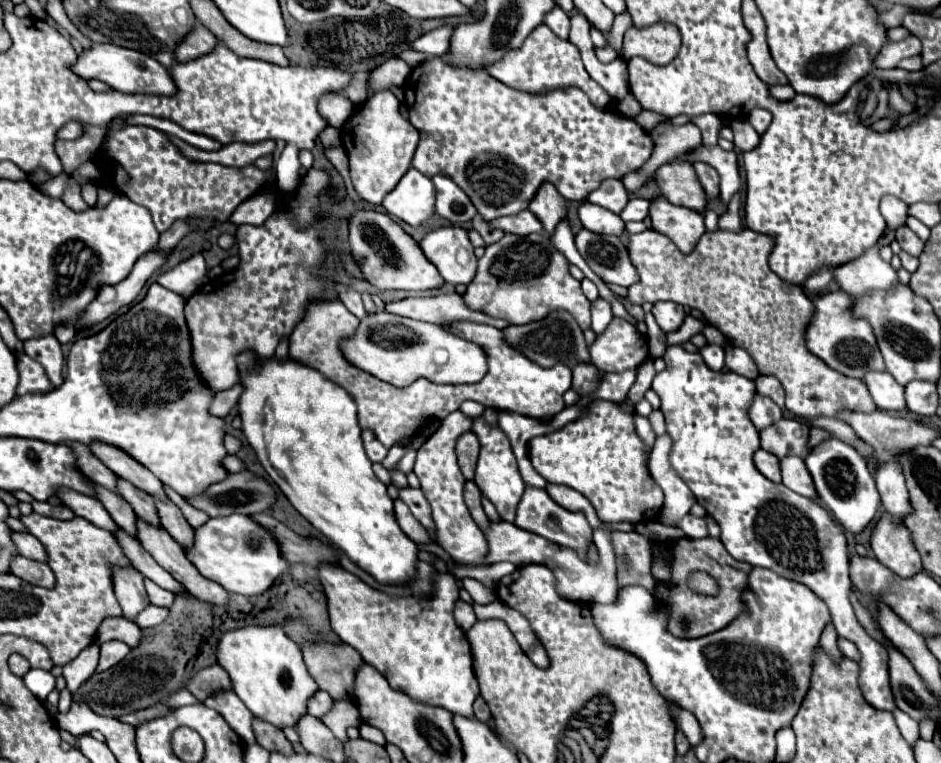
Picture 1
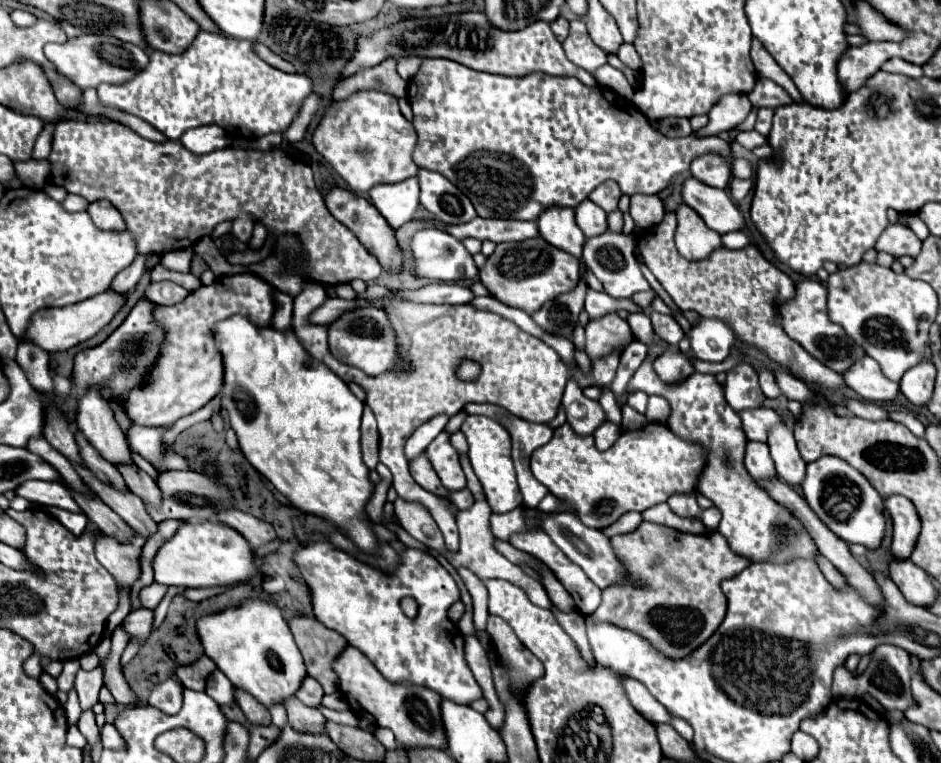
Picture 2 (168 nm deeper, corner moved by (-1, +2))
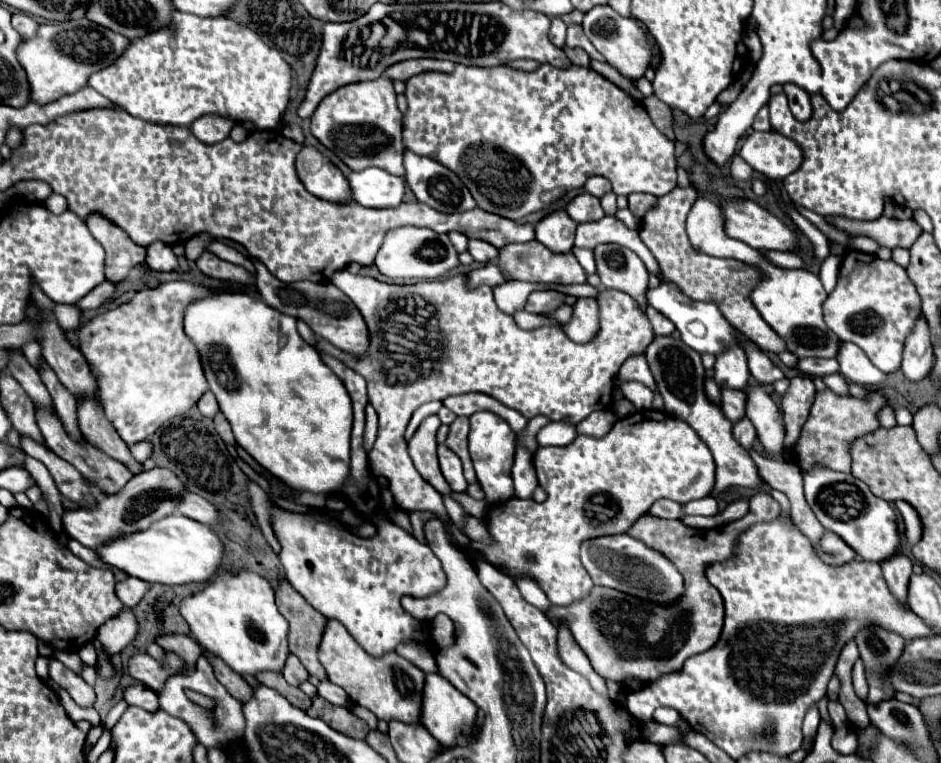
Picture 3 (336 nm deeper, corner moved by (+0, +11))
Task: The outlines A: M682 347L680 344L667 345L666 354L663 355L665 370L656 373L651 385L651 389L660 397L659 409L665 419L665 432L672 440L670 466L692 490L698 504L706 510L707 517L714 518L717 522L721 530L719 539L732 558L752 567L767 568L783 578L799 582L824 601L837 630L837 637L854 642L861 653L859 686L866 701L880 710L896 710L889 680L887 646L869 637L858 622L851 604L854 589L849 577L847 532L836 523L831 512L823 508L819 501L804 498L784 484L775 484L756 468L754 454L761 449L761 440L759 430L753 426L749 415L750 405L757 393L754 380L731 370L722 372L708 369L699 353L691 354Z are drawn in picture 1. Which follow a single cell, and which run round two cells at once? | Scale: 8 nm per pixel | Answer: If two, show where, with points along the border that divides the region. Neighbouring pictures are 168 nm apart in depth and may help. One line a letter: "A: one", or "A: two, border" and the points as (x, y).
A: one

